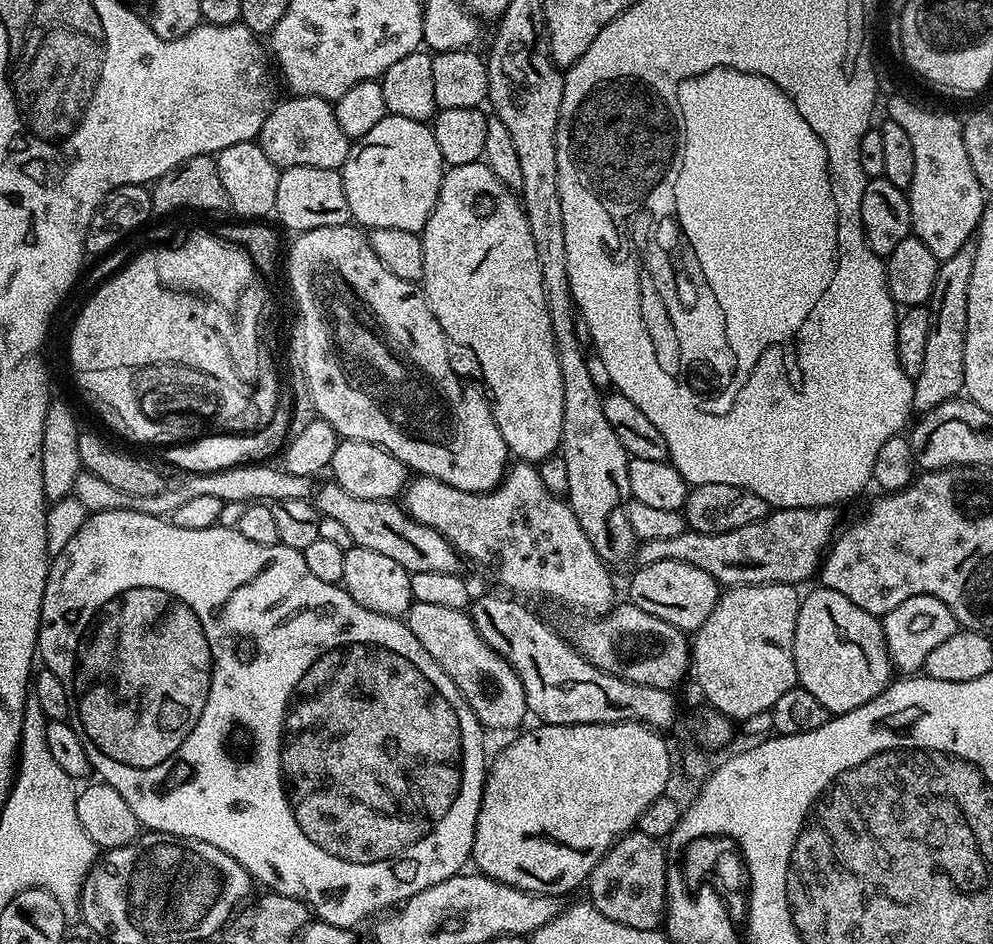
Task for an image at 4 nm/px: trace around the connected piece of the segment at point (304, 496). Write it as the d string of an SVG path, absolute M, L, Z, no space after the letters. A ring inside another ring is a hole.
M268 462L240 464L218 472L192 474L187 477L188 481L181 488L166 486L158 494L150 494L149 496L131 496L122 490L114 490L114 486L110 486L110 482L105 482L103 478L98 478L98 474L90 474L82 470L74 482L71 495L76 496L78 502L82 502L82 506L86 506L89 514L118 510L119 508L132 508L142 514L165 518L171 517L172 512L178 510L178 506L182 506L182 502L186 502L190 498L199 498L202 494L211 494L212 497L224 501L225 504L238 502L243 505L249 502L275 502L286 498L307 500L313 495L313 477L292 476L279 467L276 467L277 469L271 468L270 465L272 464Z

